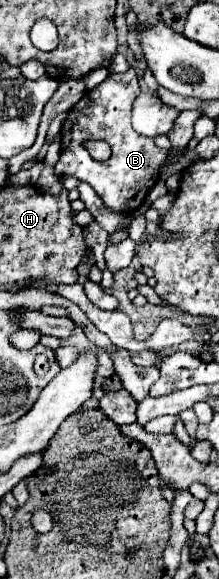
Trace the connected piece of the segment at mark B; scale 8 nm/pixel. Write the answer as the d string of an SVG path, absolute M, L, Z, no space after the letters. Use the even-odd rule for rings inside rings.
M133 68L125 74L111 72L99 86L89 90L69 110L63 122L61 158L55 164L55 172L65 172L67 176L85 180L111 212L121 214L131 214L145 202L149 190L159 180L159 166L167 156L167 152L157 148L151 138L137 134L131 126L131 108L139 92L139 78ZM89 140L105 140L111 146L111 158L105 162L93 160L83 146L83 142Z

